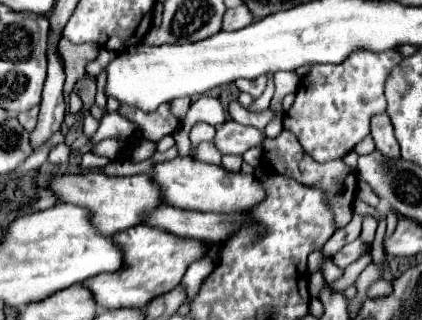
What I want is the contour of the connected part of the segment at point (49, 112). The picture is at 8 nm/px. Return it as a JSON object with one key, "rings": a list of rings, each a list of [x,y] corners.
{"rings":[[[48,39],[48,73],[46,73],[46,83],[42,91],[42,103],[40,103],[40,115],[38,115],[38,125],[32,131],[32,147],[42,145],[52,133],[56,133],[62,125],[64,113],[66,113],[66,103],[62,99],[62,85],[64,85],[64,67],[60,63],[60,57],[56,55],[54,43]]]}

